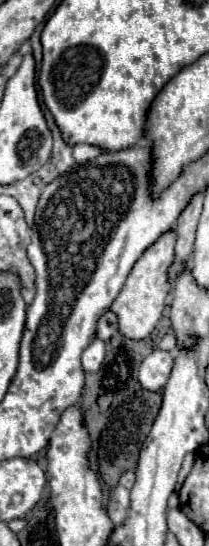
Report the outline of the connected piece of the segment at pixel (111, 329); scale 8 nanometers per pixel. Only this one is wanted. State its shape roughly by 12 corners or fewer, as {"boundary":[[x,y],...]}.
{"boundary":[[112,311],[98,321],[98,339],[108,341],[118,331]]}

